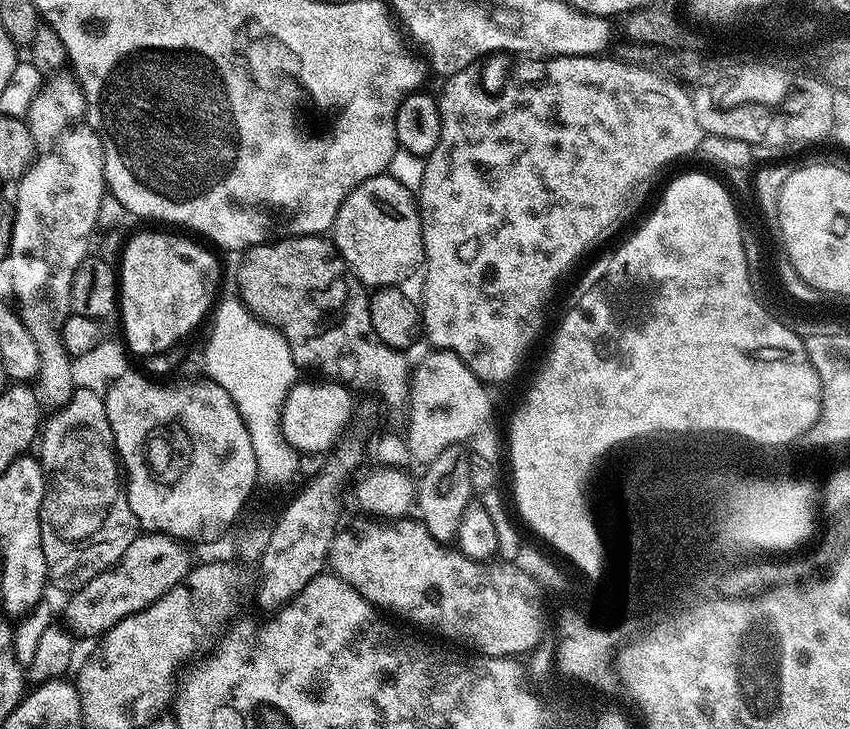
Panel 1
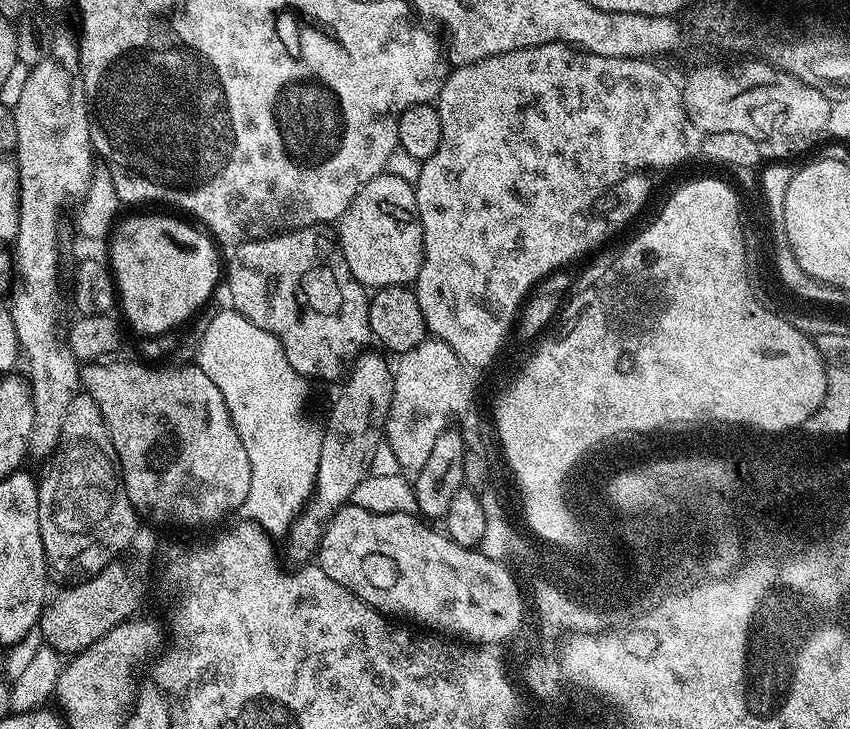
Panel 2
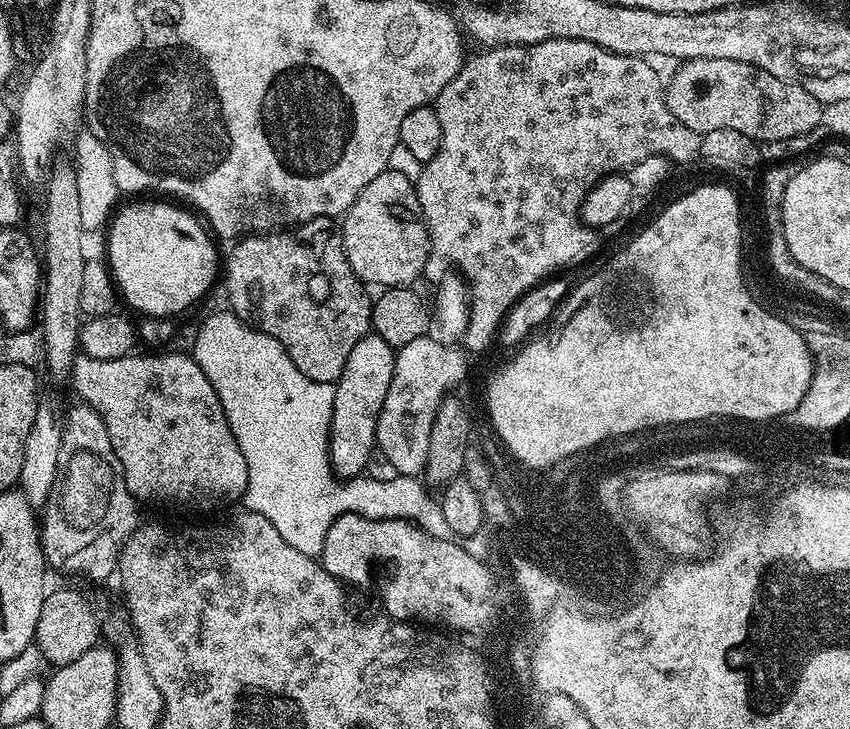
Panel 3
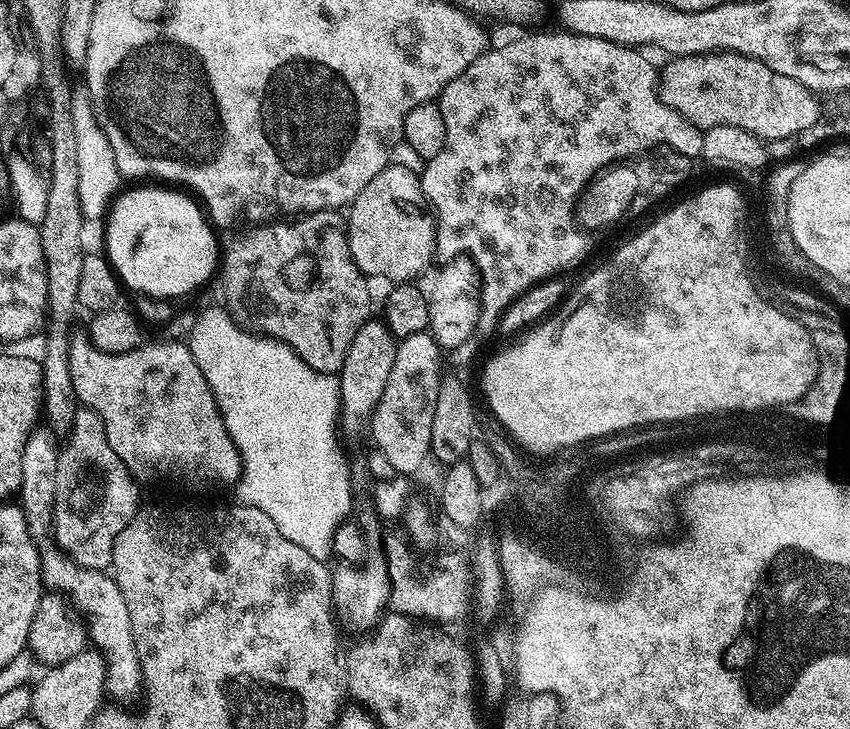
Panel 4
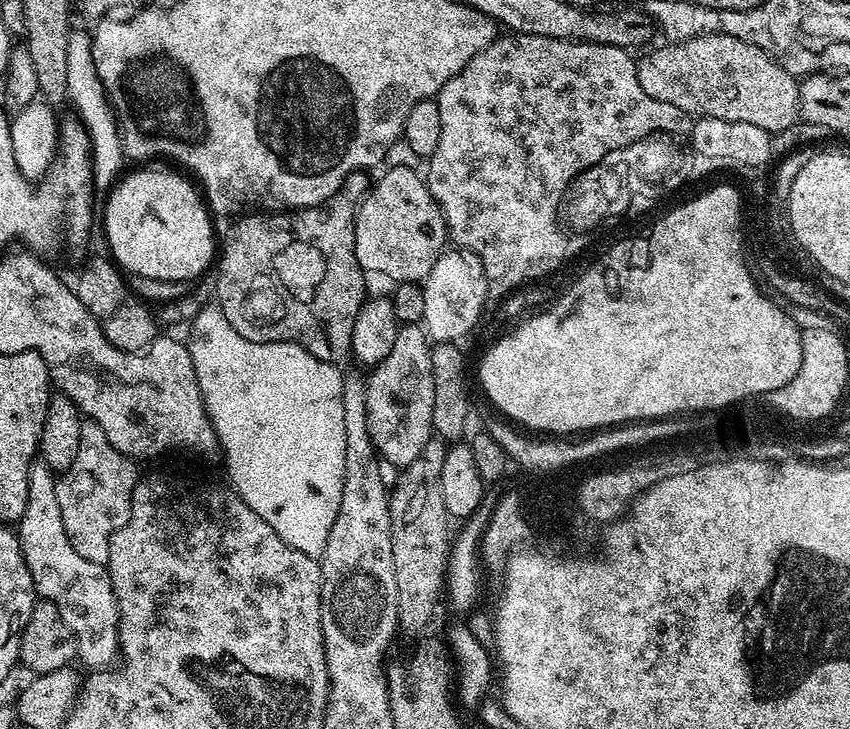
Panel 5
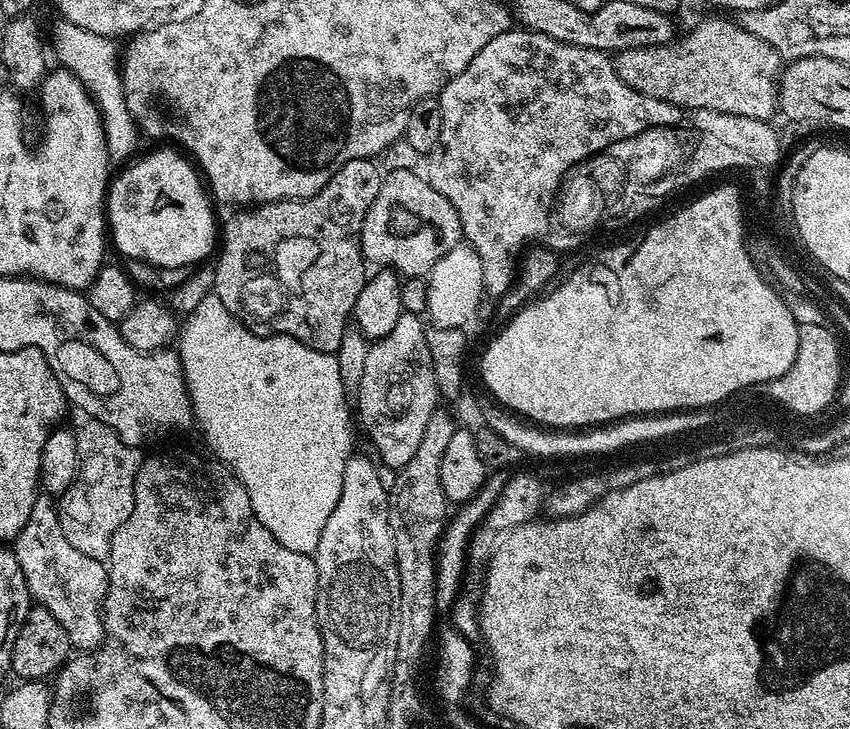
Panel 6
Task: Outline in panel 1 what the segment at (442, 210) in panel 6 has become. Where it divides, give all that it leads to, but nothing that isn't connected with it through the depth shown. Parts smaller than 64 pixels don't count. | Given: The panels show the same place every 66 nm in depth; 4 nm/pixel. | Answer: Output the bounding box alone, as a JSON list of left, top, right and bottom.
[330,174,424,290]

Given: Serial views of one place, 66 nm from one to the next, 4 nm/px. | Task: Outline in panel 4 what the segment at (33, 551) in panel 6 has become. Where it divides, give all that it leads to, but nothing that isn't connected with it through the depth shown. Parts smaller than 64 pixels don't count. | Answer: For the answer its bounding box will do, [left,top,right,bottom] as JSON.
[18,426,141,702]

